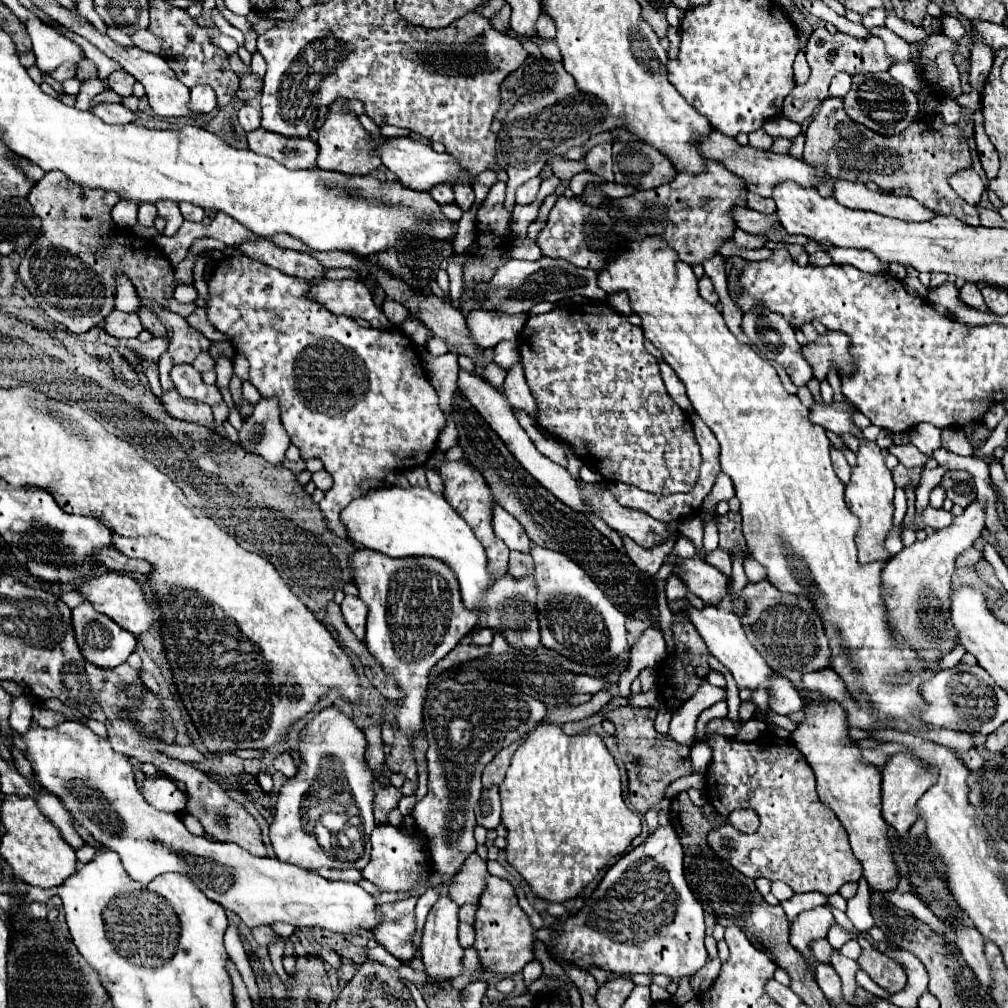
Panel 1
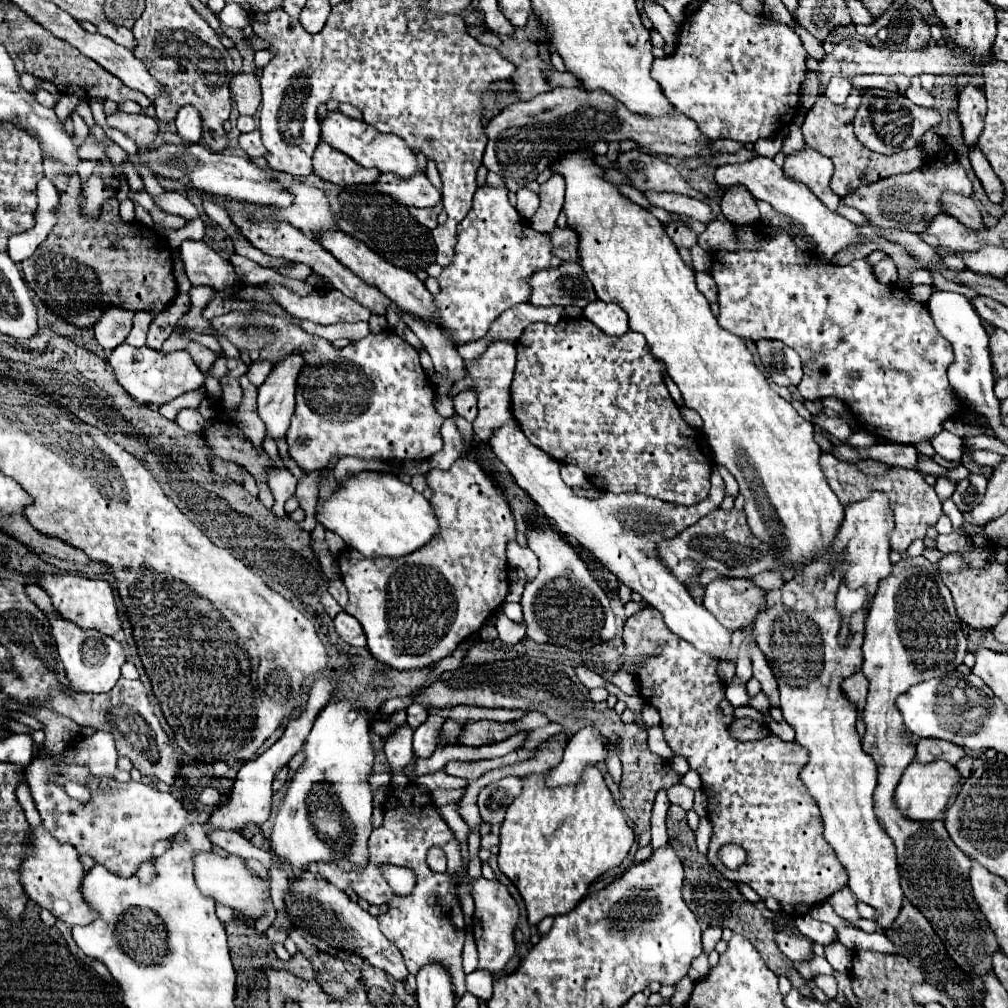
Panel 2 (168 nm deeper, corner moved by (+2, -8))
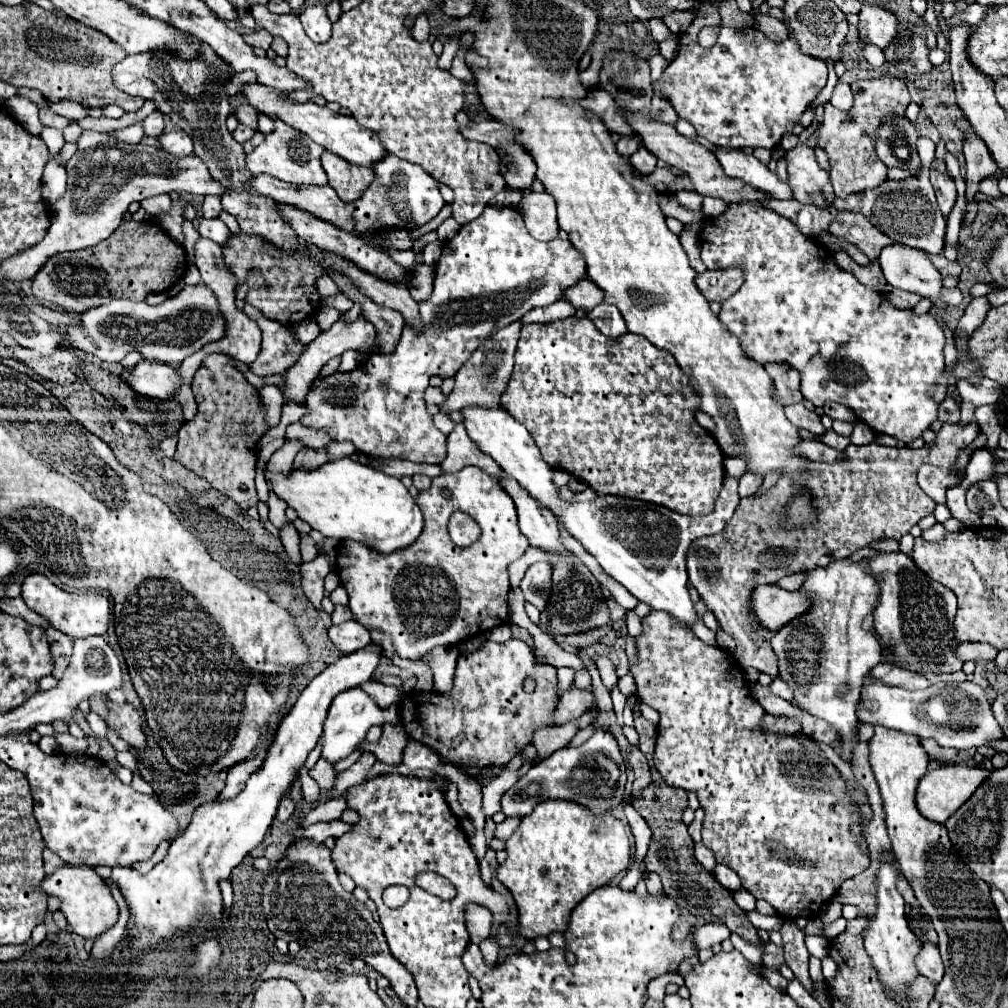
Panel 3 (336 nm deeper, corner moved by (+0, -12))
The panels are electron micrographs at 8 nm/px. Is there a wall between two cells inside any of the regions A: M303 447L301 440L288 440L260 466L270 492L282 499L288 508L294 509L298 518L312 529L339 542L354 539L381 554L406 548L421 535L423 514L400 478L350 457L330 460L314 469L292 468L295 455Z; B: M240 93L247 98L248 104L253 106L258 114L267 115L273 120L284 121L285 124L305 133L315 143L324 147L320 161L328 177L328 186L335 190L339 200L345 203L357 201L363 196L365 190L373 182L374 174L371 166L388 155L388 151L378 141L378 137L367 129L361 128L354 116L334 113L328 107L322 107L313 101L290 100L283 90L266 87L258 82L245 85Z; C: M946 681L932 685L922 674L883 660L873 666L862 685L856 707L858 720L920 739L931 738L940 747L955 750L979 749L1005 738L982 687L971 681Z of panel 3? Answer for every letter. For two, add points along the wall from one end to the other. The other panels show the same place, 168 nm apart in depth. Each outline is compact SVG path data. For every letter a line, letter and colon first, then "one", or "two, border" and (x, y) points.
A: two, border (268, 460), (267, 472), (269, 474), (284, 473), (292, 470)
B: two, border (324, 150), (329, 150), (342, 156), (354, 164), (370, 167)
C: two, border (867, 678), (876, 678), (886, 684), (901, 686), (911, 690), (926, 688), (931, 684)

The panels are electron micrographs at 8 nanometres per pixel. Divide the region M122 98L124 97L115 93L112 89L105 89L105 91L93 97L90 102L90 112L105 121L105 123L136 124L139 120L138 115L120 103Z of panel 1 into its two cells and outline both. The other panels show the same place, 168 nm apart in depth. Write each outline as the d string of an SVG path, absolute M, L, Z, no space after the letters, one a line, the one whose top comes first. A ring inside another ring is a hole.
M108 88L107 90L101 92L96 97L93 97L92 101L90 102L90 107L94 108L95 106L107 102L107 103L120 103L122 101L123 96L115 93L112 89Z
M101 103L90 109L93 115L109 124L136 124L139 120L136 112L130 111L122 103Z

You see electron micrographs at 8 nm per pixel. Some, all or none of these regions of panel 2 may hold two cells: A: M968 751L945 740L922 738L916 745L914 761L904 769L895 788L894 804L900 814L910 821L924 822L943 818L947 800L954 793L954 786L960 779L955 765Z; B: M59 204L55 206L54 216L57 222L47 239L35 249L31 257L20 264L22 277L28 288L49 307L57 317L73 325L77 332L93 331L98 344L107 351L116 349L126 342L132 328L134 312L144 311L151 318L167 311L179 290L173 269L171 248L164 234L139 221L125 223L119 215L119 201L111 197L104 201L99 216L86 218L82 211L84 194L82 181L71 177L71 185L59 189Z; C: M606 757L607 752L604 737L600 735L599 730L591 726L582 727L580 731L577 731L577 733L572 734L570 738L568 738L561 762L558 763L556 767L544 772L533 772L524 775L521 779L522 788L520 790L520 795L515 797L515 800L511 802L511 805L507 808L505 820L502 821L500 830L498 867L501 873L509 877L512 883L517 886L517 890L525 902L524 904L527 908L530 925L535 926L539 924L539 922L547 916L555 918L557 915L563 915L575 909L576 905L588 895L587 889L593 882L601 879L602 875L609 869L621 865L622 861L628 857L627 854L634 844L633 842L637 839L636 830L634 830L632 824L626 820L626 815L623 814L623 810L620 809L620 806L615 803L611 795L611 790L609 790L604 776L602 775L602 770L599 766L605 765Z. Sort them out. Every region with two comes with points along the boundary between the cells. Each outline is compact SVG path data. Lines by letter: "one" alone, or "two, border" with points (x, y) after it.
A: two, border (914, 760), (925, 763), (942, 759), (954, 766)
B: two, border (133, 312), (126, 311), (117, 306), (108, 307), (99, 316), (92, 329)
C: two, border (598, 766), (589, 764), (581, 772), (578, 781), (557, 786), (545, 782), (551, 769)

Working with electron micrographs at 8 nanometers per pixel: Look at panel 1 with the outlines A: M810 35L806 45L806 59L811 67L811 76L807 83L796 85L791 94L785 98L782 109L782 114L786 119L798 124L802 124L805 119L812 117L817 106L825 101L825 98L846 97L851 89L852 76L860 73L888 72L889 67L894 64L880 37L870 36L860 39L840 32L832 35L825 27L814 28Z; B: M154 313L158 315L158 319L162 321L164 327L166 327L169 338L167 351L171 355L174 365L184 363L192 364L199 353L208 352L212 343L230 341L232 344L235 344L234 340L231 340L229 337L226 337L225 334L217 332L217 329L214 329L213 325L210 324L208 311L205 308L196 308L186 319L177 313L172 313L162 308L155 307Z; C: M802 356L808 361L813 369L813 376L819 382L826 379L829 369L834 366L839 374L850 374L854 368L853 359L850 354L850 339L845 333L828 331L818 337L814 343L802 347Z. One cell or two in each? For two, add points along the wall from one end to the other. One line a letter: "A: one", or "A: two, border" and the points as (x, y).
A: two, border (852, 75), (848, 72), (839, 71), (830, 81), (828, 87), (830, 95)
B: two, border (186, 319), (199, 331), (212, 342)
C: one

